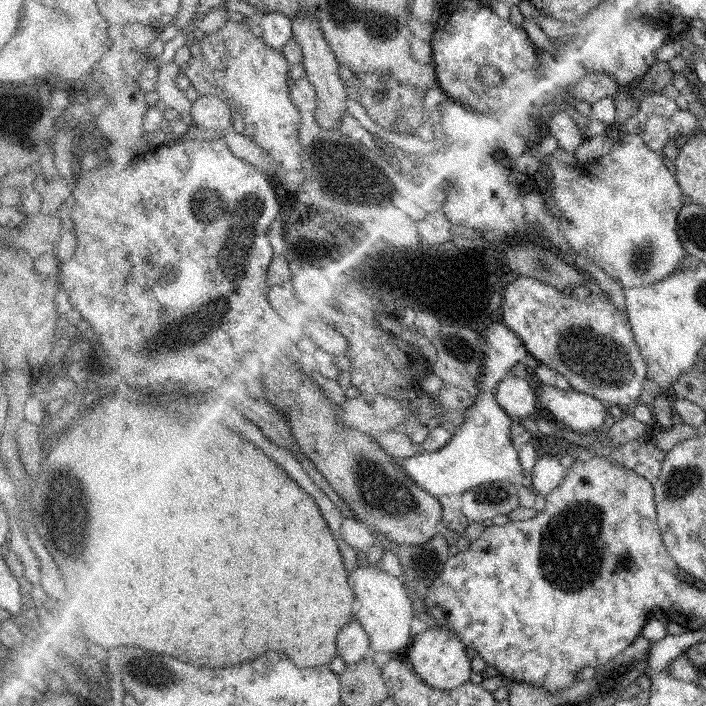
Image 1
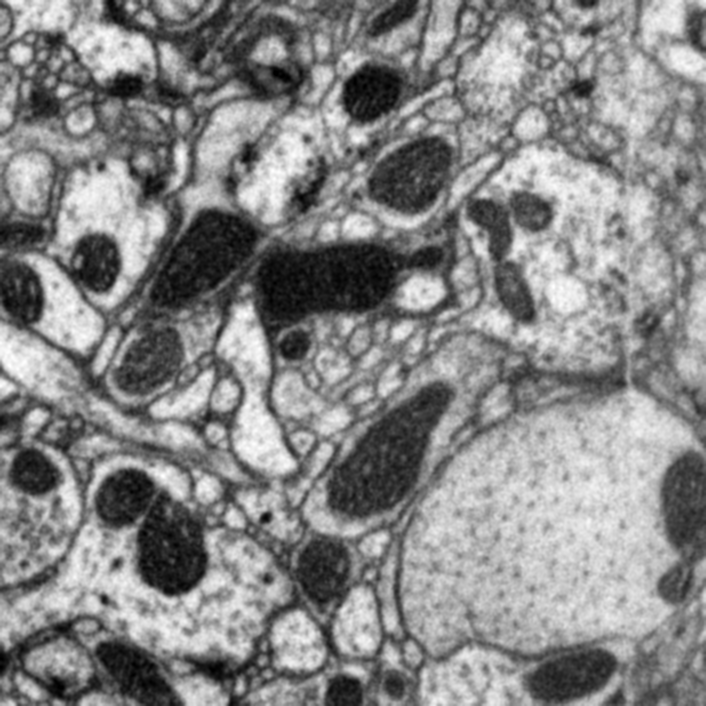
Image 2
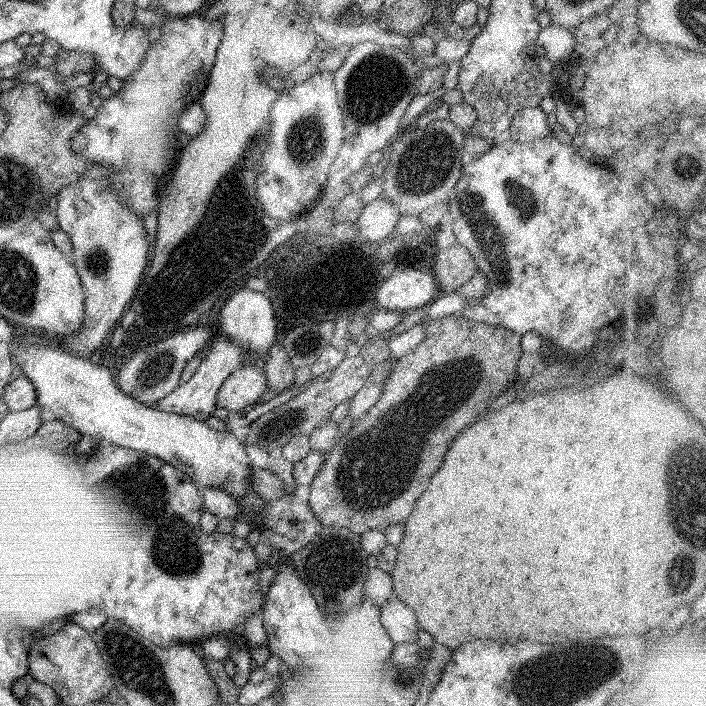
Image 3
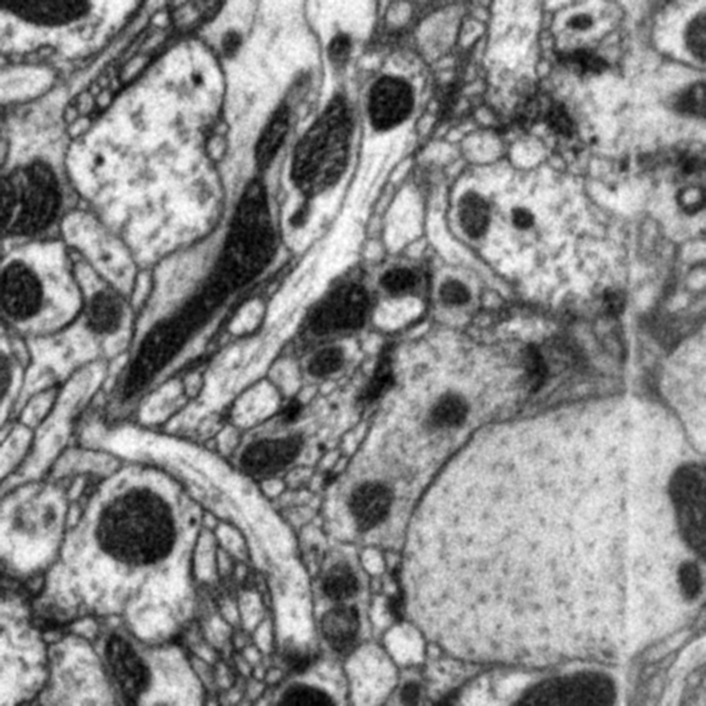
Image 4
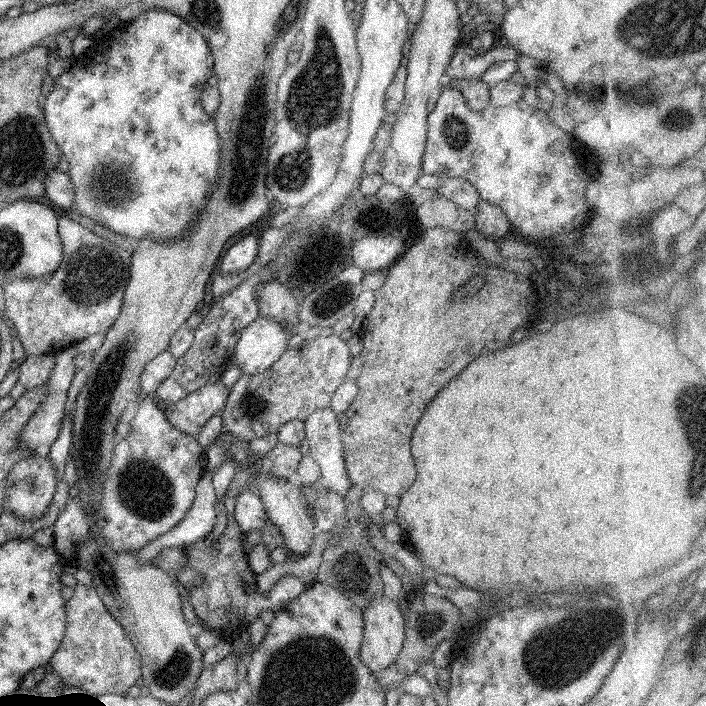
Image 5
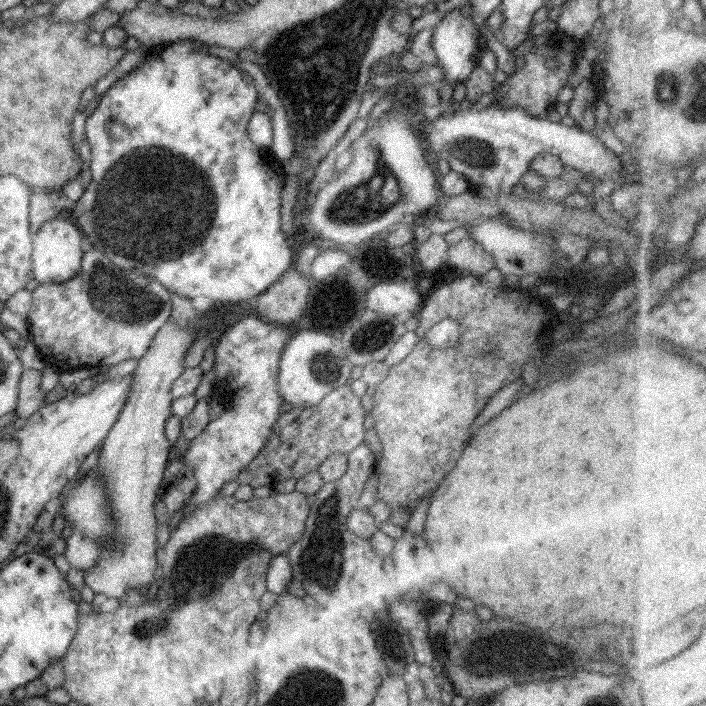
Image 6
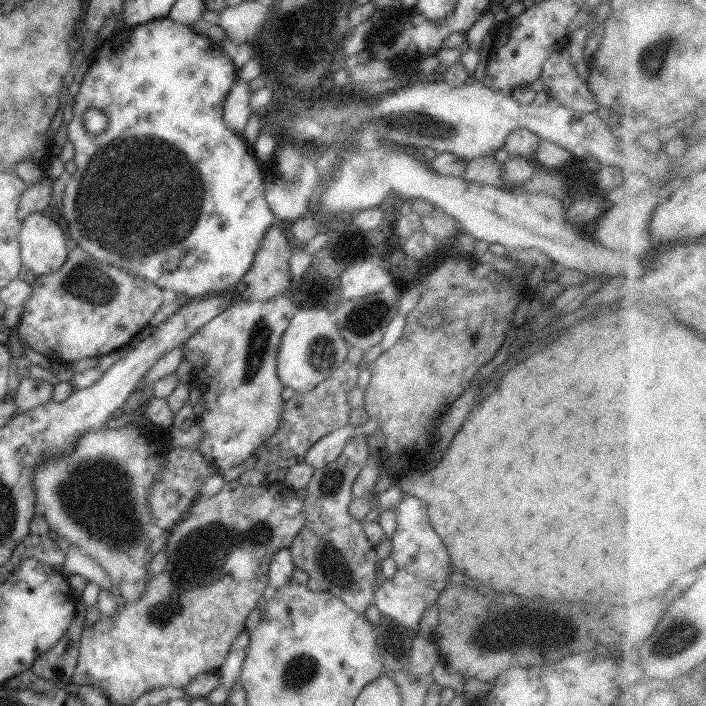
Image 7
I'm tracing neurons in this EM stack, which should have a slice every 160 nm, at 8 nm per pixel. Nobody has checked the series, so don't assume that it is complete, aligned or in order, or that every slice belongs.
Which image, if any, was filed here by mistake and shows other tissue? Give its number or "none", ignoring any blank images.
none

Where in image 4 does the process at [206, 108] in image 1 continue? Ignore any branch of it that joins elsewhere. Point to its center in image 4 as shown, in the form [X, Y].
[528, 153]

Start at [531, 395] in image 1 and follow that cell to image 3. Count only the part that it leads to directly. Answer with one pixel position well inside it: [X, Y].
[246, 385]

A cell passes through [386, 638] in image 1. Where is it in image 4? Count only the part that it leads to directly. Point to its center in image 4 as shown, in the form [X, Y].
[373, 677]

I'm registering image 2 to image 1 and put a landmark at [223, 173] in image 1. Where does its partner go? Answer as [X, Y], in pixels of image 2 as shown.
[524, 182]

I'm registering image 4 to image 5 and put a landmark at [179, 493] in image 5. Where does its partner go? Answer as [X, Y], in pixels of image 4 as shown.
[181, 538]

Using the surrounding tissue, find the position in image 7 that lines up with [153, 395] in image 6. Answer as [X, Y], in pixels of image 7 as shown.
[144, 388]

